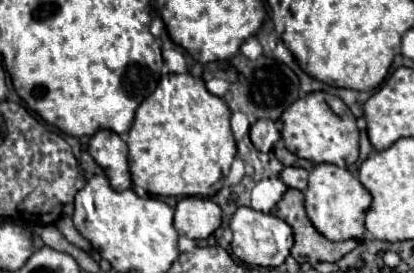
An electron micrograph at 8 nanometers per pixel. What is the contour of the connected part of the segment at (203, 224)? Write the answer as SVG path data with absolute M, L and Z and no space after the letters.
M183 197L175 207L173 225L179 235L207 239L221 225L221 207L209 197Z

